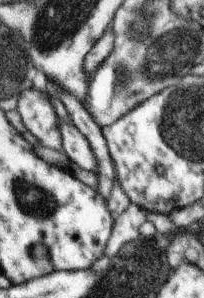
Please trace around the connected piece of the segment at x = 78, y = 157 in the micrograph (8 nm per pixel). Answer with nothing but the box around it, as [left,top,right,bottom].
[59,119,99,174]

